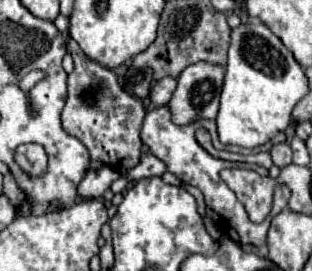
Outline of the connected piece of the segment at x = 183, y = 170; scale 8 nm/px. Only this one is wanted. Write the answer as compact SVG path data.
M158 106L158 108L152 108L146 118L144 118L144 124L142 124L142 142L150 146L150 152L160 158L168 172L172 172L176 178L180 178L182 182L186 184L192 184L196 188L202 190L204 198L206 198L206 214L218 224L218 228L222 232L226 232L234 242L238 244L252 244L252 246L264 246L266 244L266 237L272 222L272 218L276 214L280 214L288 200L290 200L290 190L286 186L278 186L278 190L274 190L274 206L272 206L272 212L268 214L268 218L260 224L254 224L248 220L248 214L244 210L244 206L240 204L240 200L236 198L236 194L226 186L226 182L220 178L220 170L222 168L232 168L232 166L240 166L240 164L234 164L234 162L226 162L226 160L218 160L214 156L210 156L194 138L194 132L198 128L208 128L208 132L212 134L214 138L214 146L216 148L226 148L220 140L218 140L218 134L216 134L216 122L214 120L196 120L196 122L190 122L190 124L184 124L184 126L178 126L172 122L172 112L168 106Z

